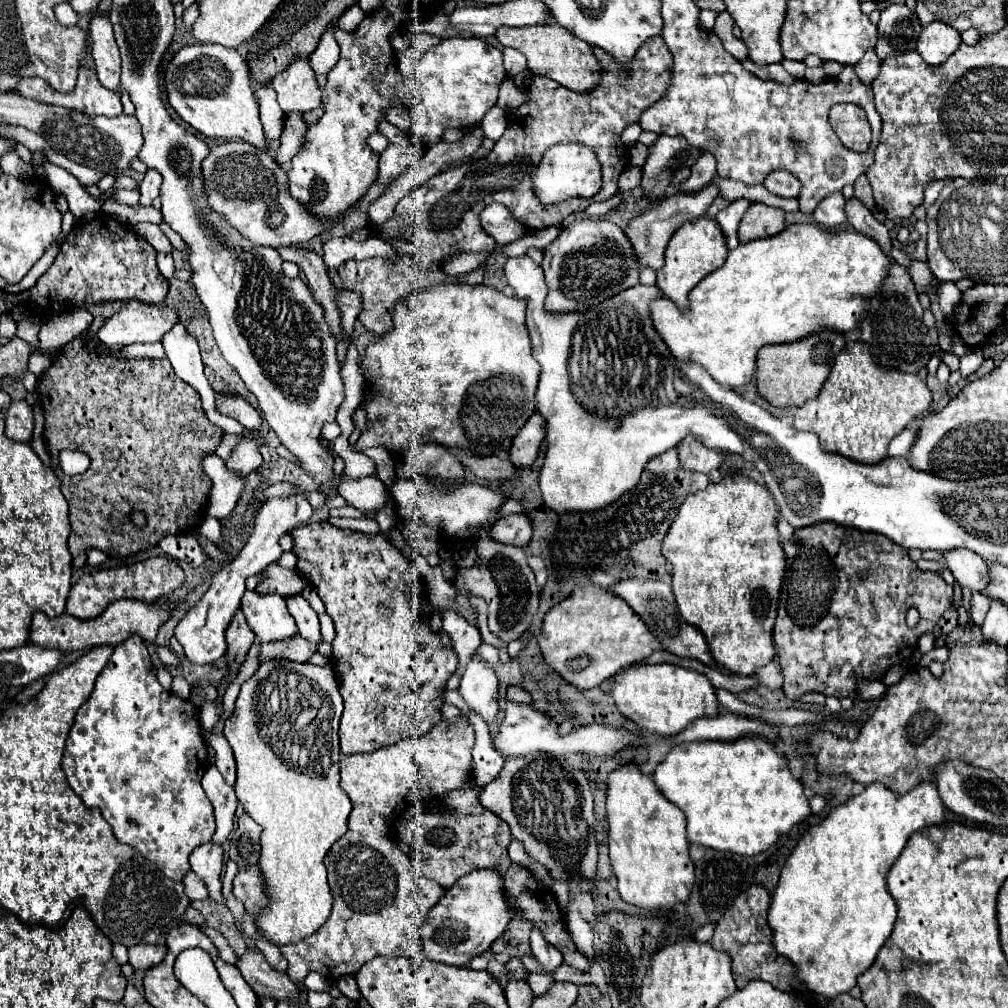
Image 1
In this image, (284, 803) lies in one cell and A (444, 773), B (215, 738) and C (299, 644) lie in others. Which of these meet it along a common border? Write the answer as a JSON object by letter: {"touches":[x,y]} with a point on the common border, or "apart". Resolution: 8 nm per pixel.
{"A":{"touches":[326,854]},"B":{"touches":[233,754]},"C":{"touches":[283,659]}}

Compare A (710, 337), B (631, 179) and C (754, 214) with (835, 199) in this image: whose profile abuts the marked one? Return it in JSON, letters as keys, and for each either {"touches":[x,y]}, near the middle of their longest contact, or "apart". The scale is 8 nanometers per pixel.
{"A":{"touches":[825,227]},"B":"apart","C":"apart"}

